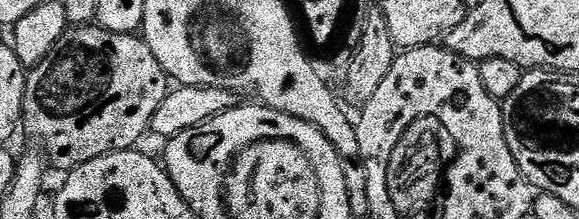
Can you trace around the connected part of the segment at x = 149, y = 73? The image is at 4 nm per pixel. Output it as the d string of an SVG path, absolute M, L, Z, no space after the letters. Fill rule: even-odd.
M71 26L65 34L61 34L61 42L49 50L49 54L39 63L36 68L30 69L25 82L25 102L23 103L23 123L21 125L22 135L27 135L32 140L34 147L45 157L46 163L52 169L60 168L63 174L71 171L72 168L81 166L93 158L108 156L114 152L125 152L136 147L135 144L143 135L148 135L151 127L151 120L157 113L157 108L164 102L169 91L169 77L163 71L161 62L153 58L153 50L149 50L147 43L143 41L142 35L130 32L110 32L98 26Z

